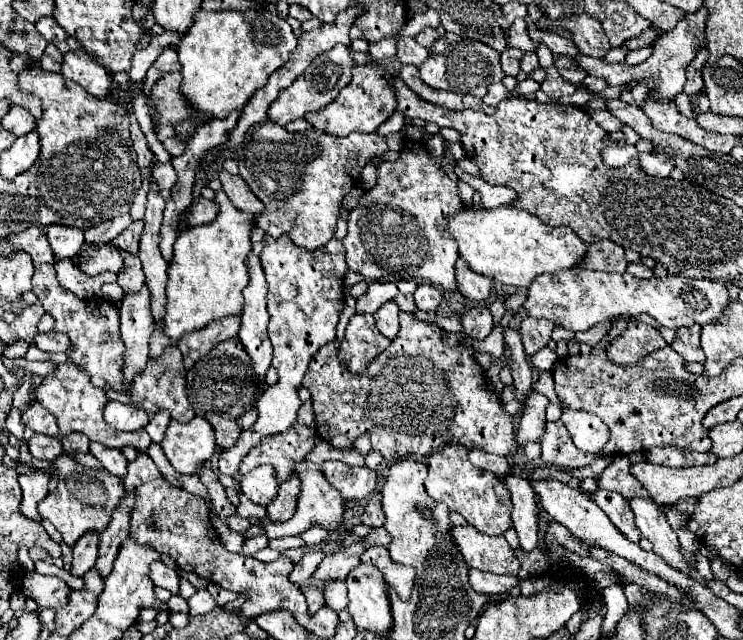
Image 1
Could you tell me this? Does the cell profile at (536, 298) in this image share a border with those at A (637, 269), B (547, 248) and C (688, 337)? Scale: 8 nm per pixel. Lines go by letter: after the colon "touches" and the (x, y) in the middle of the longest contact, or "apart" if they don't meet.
A: touches (638, 277)
B: touches (548, 272)
C: touches (689, 325)

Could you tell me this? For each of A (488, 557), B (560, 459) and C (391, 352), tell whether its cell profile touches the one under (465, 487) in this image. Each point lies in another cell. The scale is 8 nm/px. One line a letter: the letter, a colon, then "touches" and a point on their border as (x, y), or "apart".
A: touches (482, 531)
B: apart
C: touches (446, 445)

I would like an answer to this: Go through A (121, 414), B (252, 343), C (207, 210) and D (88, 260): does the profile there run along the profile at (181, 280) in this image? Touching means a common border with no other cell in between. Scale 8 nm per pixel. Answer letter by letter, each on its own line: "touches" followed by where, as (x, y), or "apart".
A: apart
B: touches (246, 283)
C: touches (210, 221)
D: apart

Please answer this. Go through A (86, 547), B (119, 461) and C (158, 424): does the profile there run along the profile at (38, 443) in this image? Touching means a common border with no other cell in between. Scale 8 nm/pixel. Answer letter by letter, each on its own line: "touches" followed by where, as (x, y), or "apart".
A: apart
B: apart
C: apart

